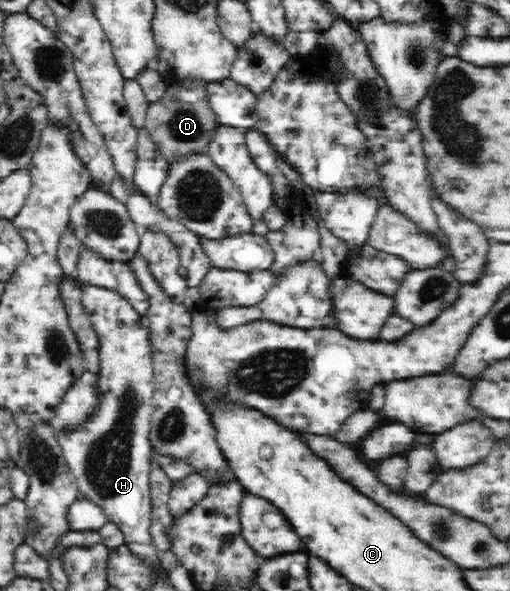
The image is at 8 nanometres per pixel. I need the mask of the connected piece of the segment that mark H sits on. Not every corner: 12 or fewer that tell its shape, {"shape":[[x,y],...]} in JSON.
{"shape":[[70,279],[100,343],[97,399],[58,436],[80,495],[159,563],[149,535],[151,335]]}

